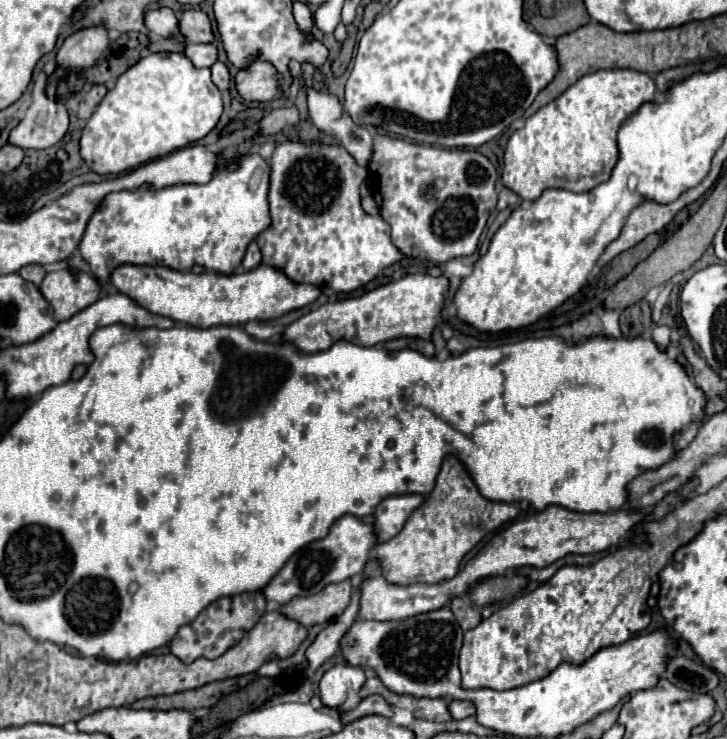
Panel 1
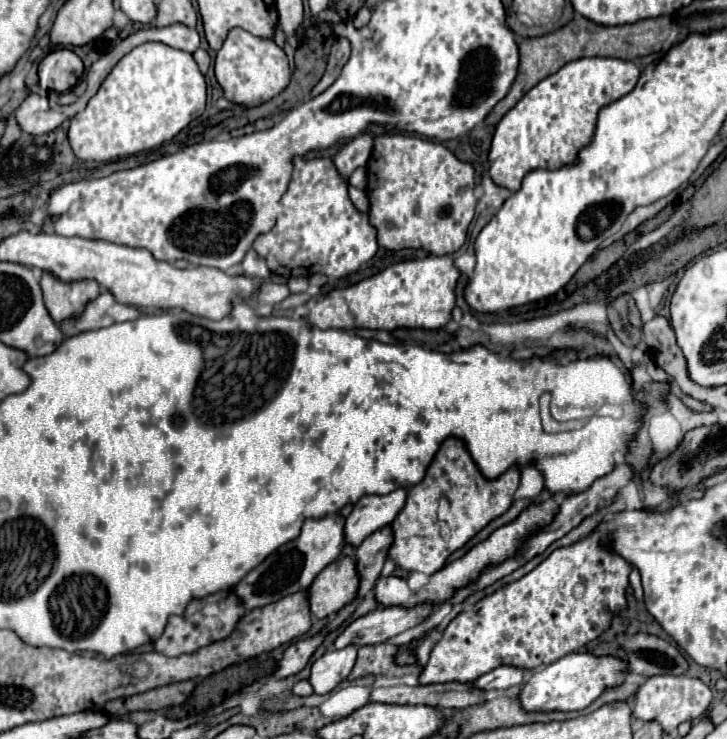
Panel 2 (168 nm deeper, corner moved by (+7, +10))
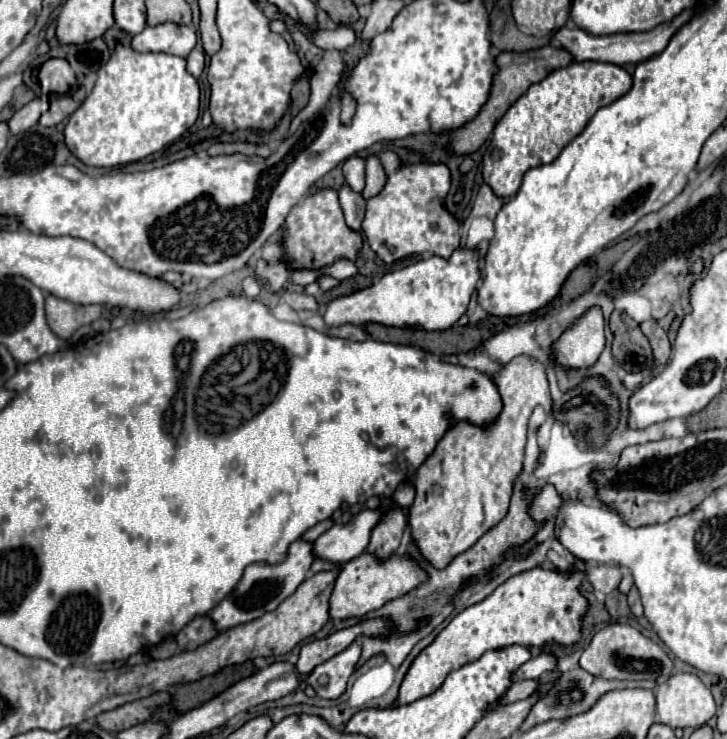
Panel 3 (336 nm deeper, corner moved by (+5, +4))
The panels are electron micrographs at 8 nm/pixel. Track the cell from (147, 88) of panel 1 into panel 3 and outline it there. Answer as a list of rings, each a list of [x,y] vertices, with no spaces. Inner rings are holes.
[[[118,44],[112,52],[110,60],[100,66],[94,90],[82,102],[82,106],[70,116],[64,140],[68,150],[88,166],[122,166],[130,162],[138,162],[166,144],[178,140],[198,118],[200,114],[200,86],[198,80],[186,70],[186,60],[180,56],[164,54],[164,52],[146,52],[140,54],[130,46]]]

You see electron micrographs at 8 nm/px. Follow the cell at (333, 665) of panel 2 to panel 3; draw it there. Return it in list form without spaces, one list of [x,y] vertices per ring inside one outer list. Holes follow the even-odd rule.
[[[354,642],[334,658],[316,666],[304,680],[304,686],[312,686],[320,698],[334,700],[346,690],[348,678],[352,676],[356,662],[360,658],[360,646]]]

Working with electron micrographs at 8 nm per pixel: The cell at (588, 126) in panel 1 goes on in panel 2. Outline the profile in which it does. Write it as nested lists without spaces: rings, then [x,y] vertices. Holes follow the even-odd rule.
[[[578,58],[564,64],[556,74],[528,90],[496,124],[488,154],[490,178],[498,186],[516,192],[530,170],[556,170],[562,164],[572,164],[578,150],[592,140],[600,108],[626,96],[638,78],[640,70],[636,64],[618,58]]]

